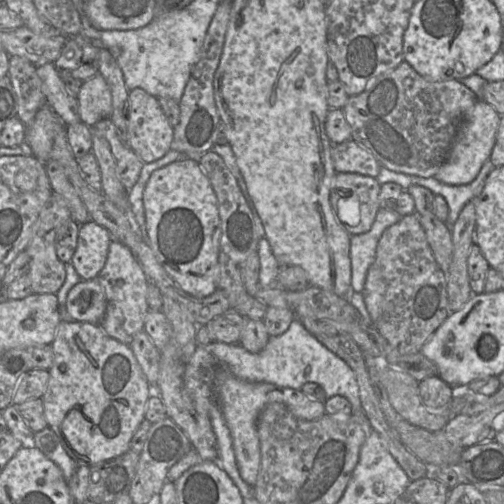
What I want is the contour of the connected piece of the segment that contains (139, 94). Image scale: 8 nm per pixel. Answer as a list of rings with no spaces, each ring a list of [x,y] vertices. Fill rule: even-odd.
[[[141,88],[129,90],[128,94],[128,146],[144,163],[154,162],[171,150],[174,127],[170,124],[158,98]]]

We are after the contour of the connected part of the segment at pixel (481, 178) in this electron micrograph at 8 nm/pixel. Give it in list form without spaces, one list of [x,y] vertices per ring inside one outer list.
[[[488,159],[476,179],[465,185],[448,185],[440,182],[435,177],[419,177],[419,183],[424,184],[424,187],[429,189],[434,195],[440,195],[446,200],[449,213],[445,223],[451,229],[451,233],[460,212],[466,203],[481,193],[487,176],[494,168],[495,166]]]

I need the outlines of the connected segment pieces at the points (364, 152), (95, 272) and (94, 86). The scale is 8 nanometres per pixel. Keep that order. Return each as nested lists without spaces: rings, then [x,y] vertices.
[[[353,139],[332,144],[331,156],[336,173],[357,173],[377,178],[382,167],[371,152]]]
[[[87,222],[79,227],[77,246],[70,263],[82,281],[98,278],[112,241],[109,231],[96,222]]]
[[[97,73],[84,81],[77,95],[81,122],[89,127],[101,119],[110,118],[112,95],[104,77]]]

